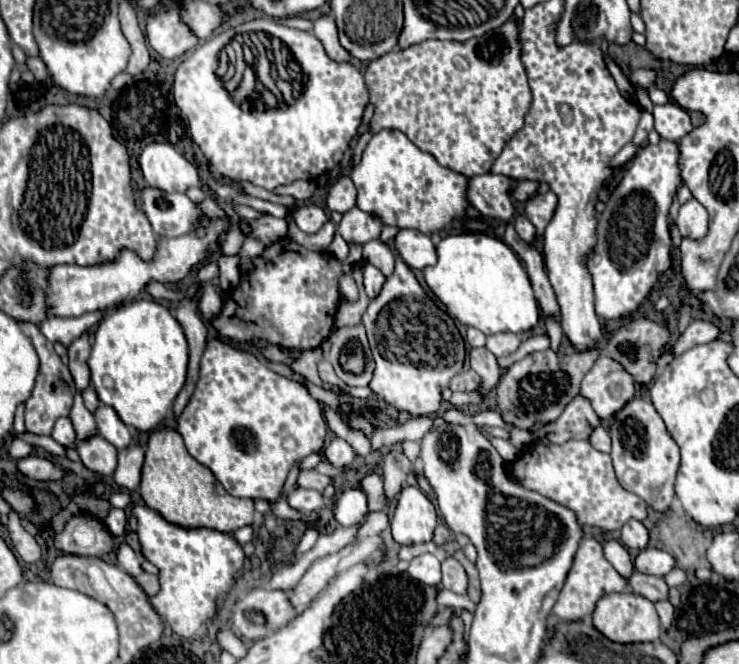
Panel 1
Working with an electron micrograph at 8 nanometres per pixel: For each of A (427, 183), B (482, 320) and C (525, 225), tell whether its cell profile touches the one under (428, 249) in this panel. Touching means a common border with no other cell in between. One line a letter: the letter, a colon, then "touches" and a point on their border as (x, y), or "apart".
A: touches (419, 231)
B: touches (436, 255)
C: apart

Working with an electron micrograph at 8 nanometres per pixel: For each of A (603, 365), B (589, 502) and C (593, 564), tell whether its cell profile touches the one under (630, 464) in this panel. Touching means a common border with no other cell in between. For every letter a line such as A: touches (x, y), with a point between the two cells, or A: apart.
A: touches (620, 408)
B: touches (624, 487)
C: apart

